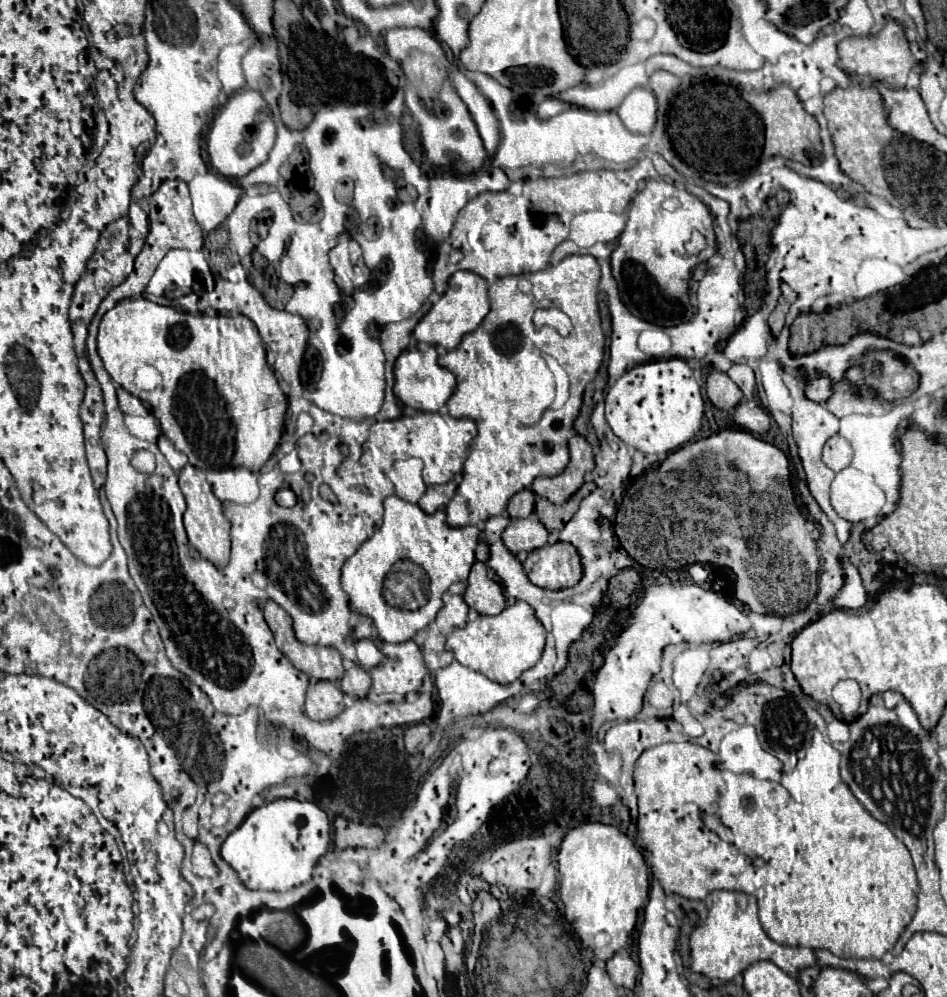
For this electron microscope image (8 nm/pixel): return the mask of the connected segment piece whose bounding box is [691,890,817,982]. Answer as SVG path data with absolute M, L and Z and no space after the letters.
M717 890L711 894L713 904L709 910L709 918L691 934L691 960L693 970L707 976L707 978L719 978L719 980L733 980L735 976L743 974L743 970L755 962L769 960L775 962L781 970L795 974L803 968L815 966L817 958L811 948L791 948L773 942L757 916L757 898L743 894L743 892L727 892Z

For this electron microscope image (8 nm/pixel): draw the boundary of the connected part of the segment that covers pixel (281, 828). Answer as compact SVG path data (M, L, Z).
M273 800L267 806L253 810L245 822L229 834L221 848L221 856L239 874L249 890L287 892L311 880L311 870L329 848L327 814L313 802Z

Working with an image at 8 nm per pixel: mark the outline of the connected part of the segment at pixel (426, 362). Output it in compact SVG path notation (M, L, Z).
M435 346L429 350L407 350L399 356L395 364L395 396L405 404L421 412L439 412L439 408L451 398L457 386L457 378L447 368L439 366L439 354Z

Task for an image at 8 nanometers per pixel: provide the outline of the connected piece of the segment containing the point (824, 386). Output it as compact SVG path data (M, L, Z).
M825 376L811 378L809 382L805 382L805 394L807 394L807 398L811 398L815 402L825 402L831 396L829 378L825 378Z

